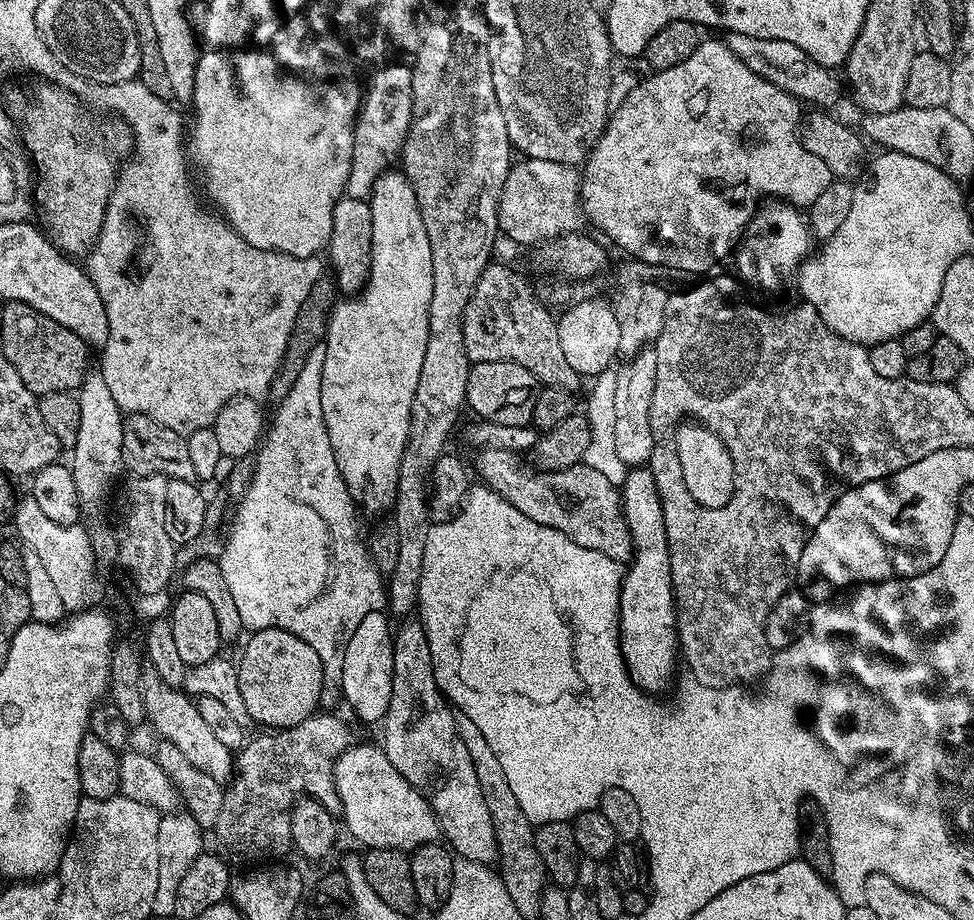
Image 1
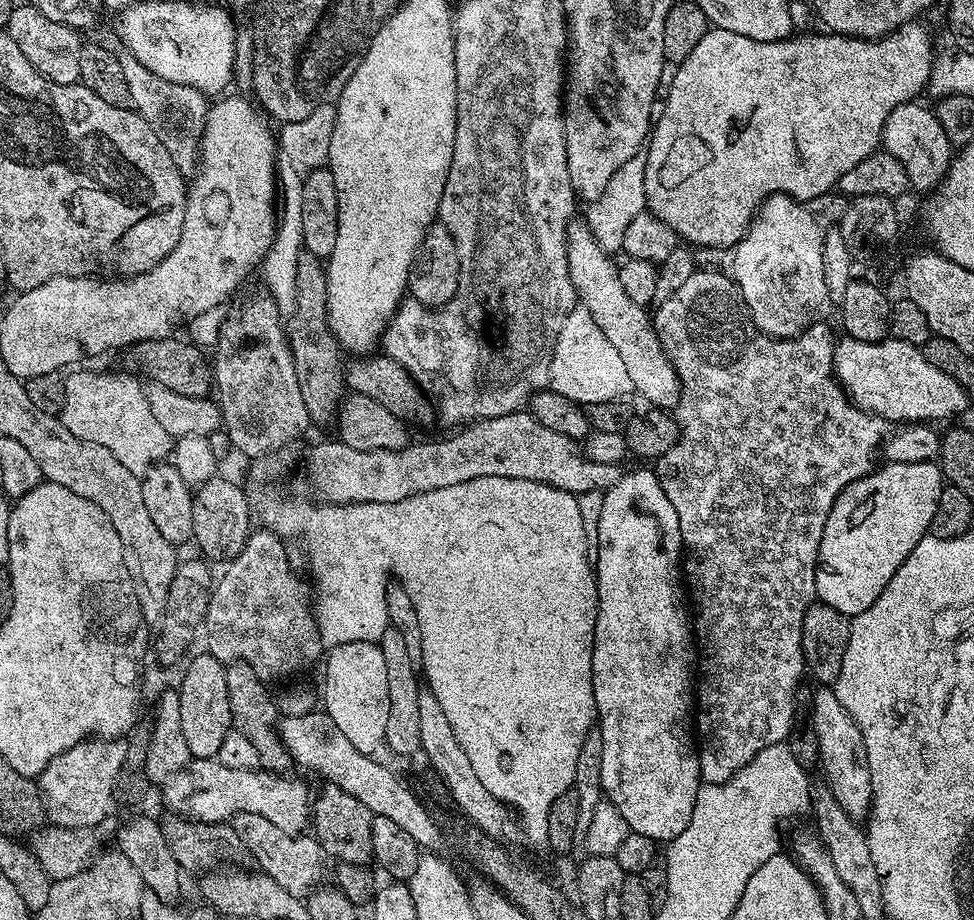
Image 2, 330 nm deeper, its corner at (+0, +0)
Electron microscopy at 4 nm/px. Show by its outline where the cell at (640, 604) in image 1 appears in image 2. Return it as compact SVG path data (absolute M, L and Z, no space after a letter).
M640 466L644 468L636 468L633 472L625 471L621 475L618 482L614 482L614 486L610 486L604 493L604 501L602 502L602 514L598 521L598 552L594 561L594 571L596 573L596 589L598 590L598 606L596 607L596 625L594 626L594 646L592 647L592 685L594 686L594 702L596 703L596 719L598 727L602 734L602 782L600 783L603 795L614 806L618 806L618 814L622 814L622 818L626 818L629 832L637 832L638 834L646 834L646 838L657 842L670 842L675 836L680 836L682 830L686 830L686 826L690 826L690 818L694 814L695 799L698 798L698 792L701 788L702 781L700 778L700 758L698 755L697 745L694 743L694 736L690 729L694 724L694 669L698 664L698 652L694 647L694 628L690 623L690 608L686 603L686 588L682 583L682 534L678 526L678 514L674 514L674 506L670 506L670 498L666 498L666 490L662 490L662 486L658 482L655 471L648 466Z

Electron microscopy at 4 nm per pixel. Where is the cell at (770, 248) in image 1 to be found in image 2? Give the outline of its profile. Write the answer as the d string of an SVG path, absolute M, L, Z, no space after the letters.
M776 193L768 196L760 205L751 227L734 246L696 248L693 251L697 267L718 271L739 286L752 321L760 332L776 339L799 335L821 317L820 312L830 302L822 260L823 235L814 230L814 220L805 208L807 207L801 201L788 195Z

